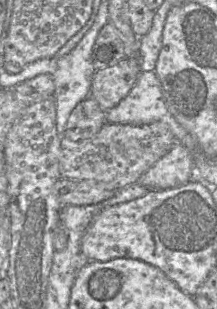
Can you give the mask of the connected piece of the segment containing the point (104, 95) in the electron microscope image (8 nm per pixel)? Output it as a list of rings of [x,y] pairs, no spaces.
[[[125,58],[111,67],[96,70],[90,96],[108,112],[128,95],[141,72],[140,62],[134,58]]]

